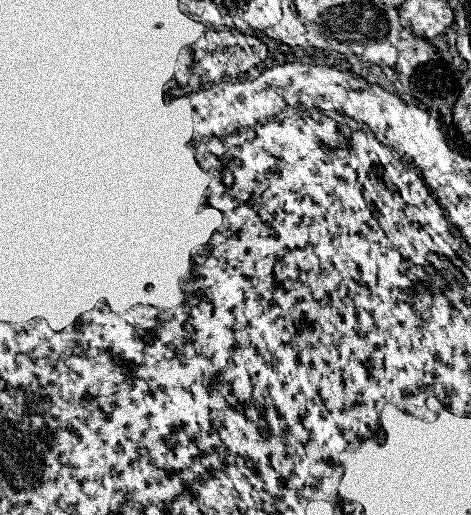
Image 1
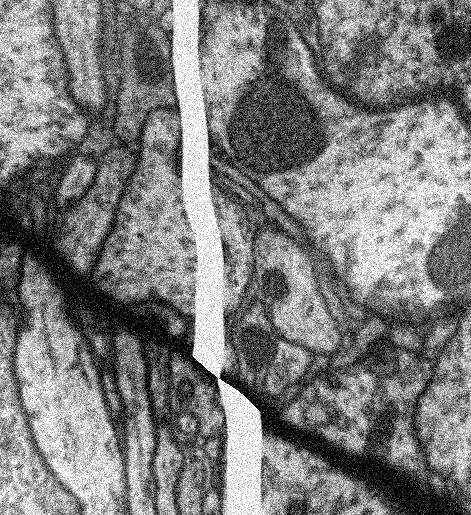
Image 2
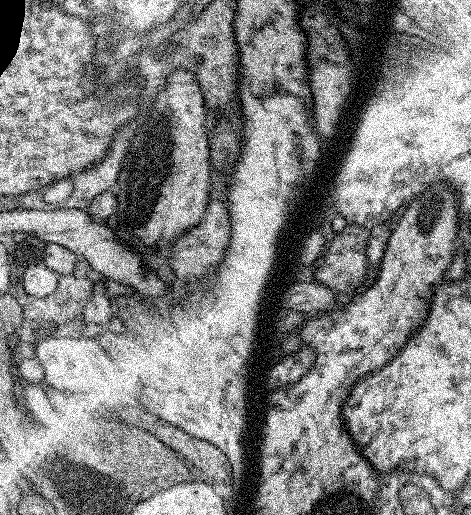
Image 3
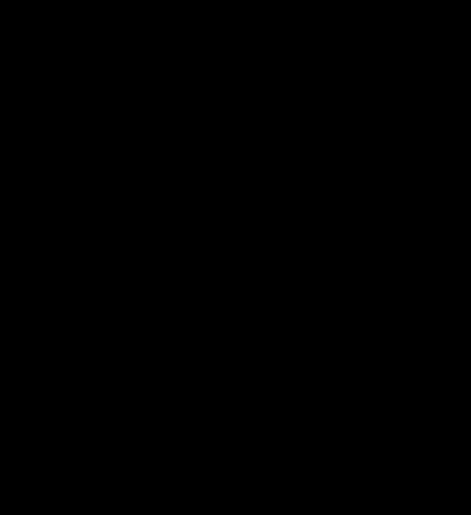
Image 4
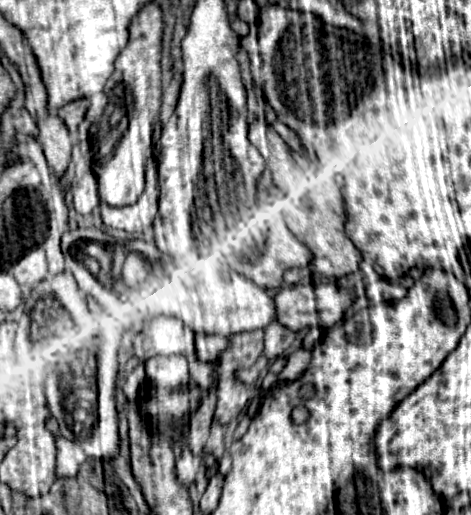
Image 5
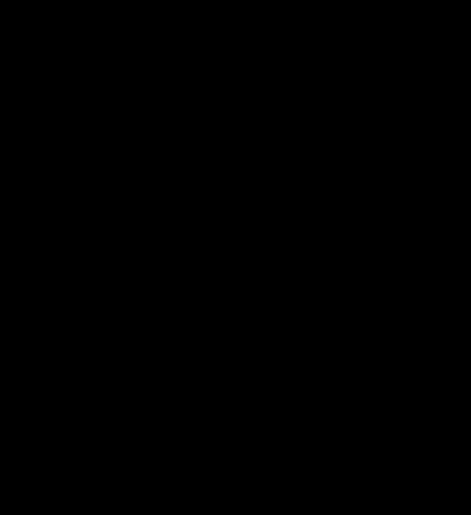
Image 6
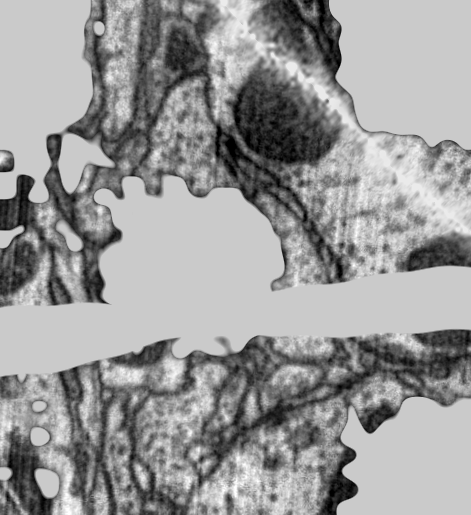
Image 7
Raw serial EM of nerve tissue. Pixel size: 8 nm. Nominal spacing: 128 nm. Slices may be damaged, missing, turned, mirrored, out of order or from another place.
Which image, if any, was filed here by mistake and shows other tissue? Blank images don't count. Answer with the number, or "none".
1

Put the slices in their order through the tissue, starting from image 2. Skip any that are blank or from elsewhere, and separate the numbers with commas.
2, 7, 5, 3

